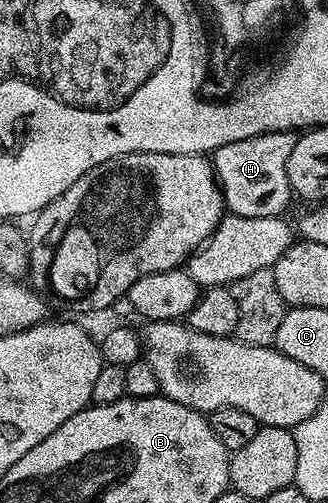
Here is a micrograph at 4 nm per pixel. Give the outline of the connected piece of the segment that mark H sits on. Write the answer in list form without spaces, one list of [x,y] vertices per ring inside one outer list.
[[[295,131],[267,132],[254,138],[242,138],[242,142],[230,142],[211,153],[212,167],[224,194],[224,206],[231,215],[266,218],[284,214],[288,203],[294,200],[286,162],[290,162],[290,150],[294,150],[296,137]]]

